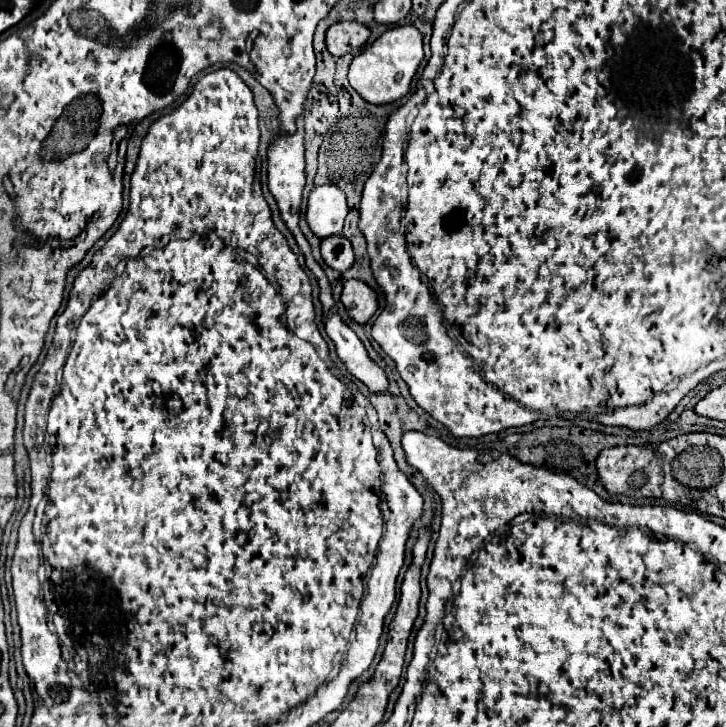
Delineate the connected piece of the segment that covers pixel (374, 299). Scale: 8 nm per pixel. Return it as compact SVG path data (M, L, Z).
M352 278L352 280L344 282L342 304L346 306L348 316L354 322L366 324L370 320L370 316L378 310L378 296L368 284Z

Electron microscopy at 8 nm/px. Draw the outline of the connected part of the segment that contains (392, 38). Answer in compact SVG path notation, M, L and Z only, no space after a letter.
M394 26L354 56L348 72L350 86L370 104L390 104L408 94L410 82L424 58L422 34L414 26Z

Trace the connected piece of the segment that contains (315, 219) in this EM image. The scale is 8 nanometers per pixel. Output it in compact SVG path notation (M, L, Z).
M314 186L308 196L306 222L318 238L340 234L346 214L346 196L338 186Z

